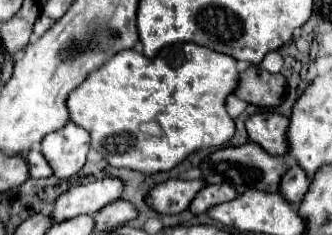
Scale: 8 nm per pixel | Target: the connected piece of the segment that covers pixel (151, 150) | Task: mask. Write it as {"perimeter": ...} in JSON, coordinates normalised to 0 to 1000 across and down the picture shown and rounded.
{"perimeter":[[[524,183],[494,200],[464,251],[410,209],[343,234],[331,268],[271,311],[259,353],[223,387],[205,430],[211,515],[271,566],[271,626],[295,643],[337,711],[398,719],[434,745],[512,728],[566,660],[627,626],[669,626],[705,574],[705,506],[681,481],[675,430],[717,362],[711,260],[590,183]]]}

